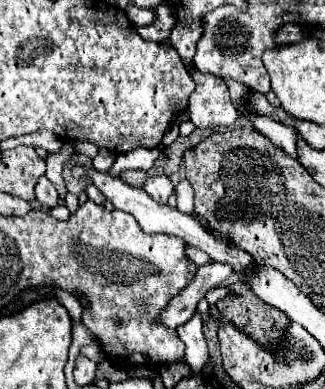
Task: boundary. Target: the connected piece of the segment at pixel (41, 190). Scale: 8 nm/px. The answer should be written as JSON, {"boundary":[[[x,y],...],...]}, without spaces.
{"boundary":[[[39,180],[35,186],[35,200],[43,206],[43,208],[55,208],[57,206],[57,190],[49,180]]]}

